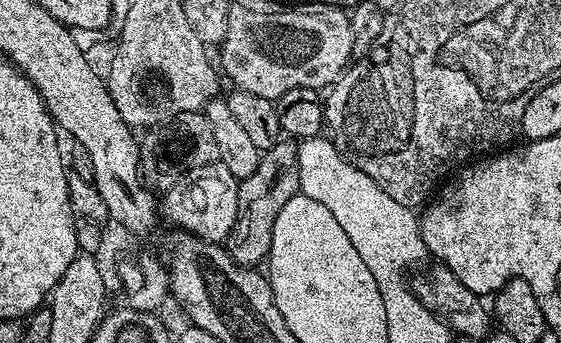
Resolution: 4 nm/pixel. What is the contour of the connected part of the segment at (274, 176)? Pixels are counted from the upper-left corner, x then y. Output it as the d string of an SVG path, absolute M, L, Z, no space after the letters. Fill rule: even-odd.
M280 142L272 146L268 151L261 153L256 170L248 174L248 178L238 182L238 209L236 210L236 222L233 230L224 241L224 247L240 266L257 269L258 263L265 261L270 254L272 246L272 226L276 226L276 214L284 210L284 205L293 196L300 192L300 166L298 165L298 144L294 142Z

